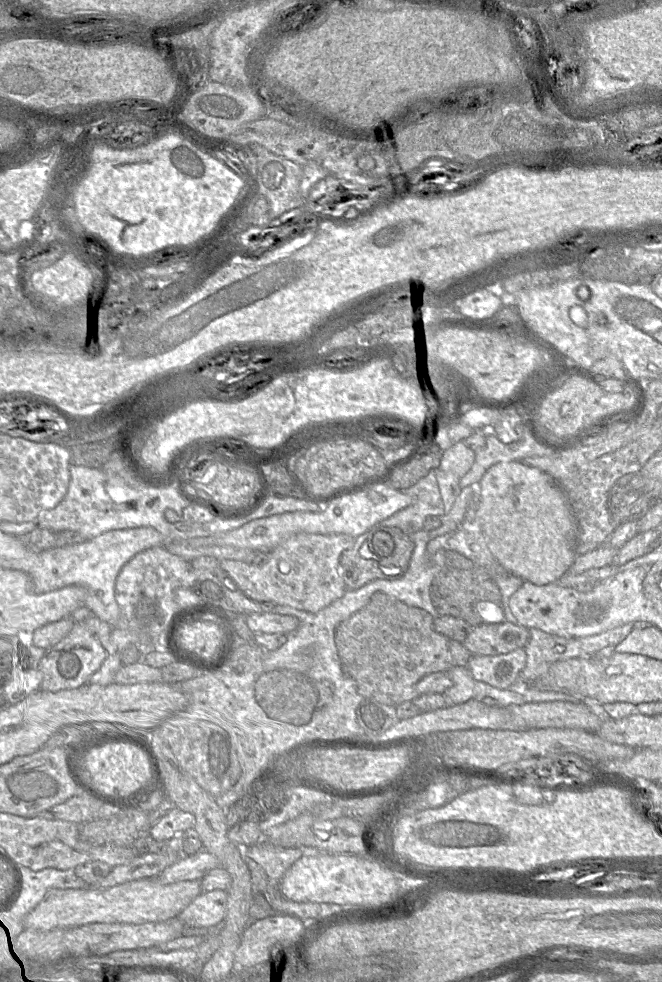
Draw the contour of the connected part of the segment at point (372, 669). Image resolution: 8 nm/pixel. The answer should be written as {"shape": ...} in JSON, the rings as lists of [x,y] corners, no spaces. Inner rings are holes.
{"shape":[[[375,594],[364,608],[337,626],[334,642],[343,672],[354,680],[361,696],[397,706],[417,697],[417,692],[409,692],[409,689],[422,677],[456,667],[451,666],[448,639],[433,629],[433,619],[432,615],[422,609],[408,606],[385,594]]]}

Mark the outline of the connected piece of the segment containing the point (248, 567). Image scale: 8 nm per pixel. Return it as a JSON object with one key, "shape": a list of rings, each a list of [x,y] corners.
{"shape":[[[297,533],[272,549],[263,563],[250,564],[240,560],[222,559],[220,566],[248,597],[315,614],[344,595],[346,587],[341,576],[340,559],[345,550],[353,547],[355,538],[347,534]]]}

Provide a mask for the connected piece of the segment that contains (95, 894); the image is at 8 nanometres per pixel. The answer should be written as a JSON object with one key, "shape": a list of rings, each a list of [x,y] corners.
{"shape":[[[221,866],[207,872],[201,879],[164,881],[164,872],[138,879],[114,883],[108,887],[81,886],[50,891],[24,918],[24,928],[68,928],[88,920],[141,923],[159,921],[179,915],[202,892],[229,890],[231,876]]]}

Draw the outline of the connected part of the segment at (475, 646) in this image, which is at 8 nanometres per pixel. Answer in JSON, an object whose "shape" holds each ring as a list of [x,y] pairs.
{"shape":[[[500,622],[470,626],[463,646],[471,656],[493,656],[525,648],[530,632],[524,626]]]}

